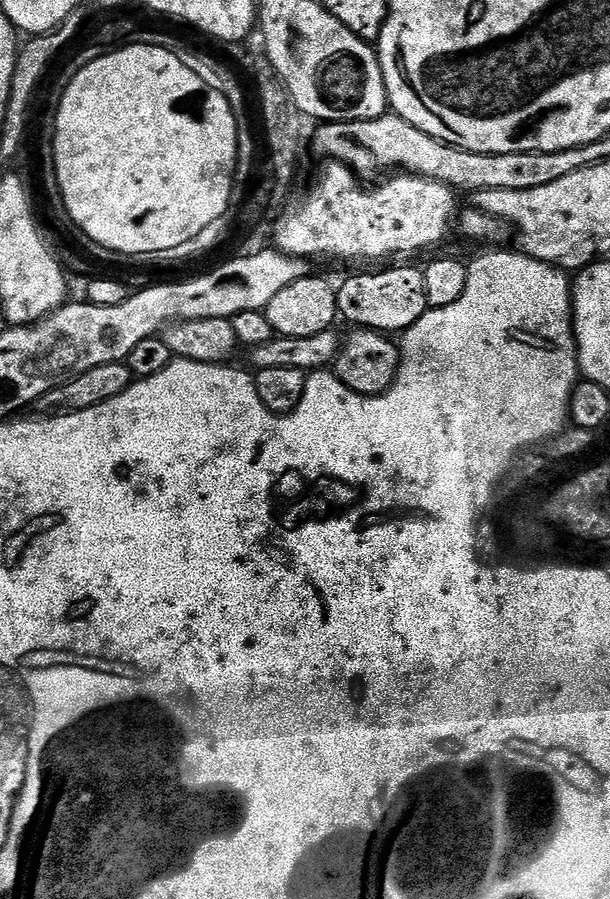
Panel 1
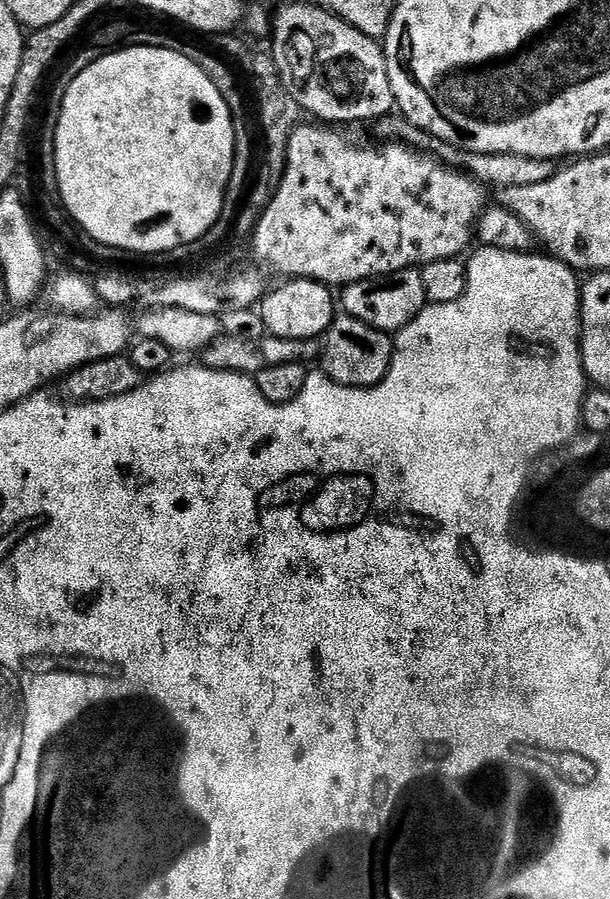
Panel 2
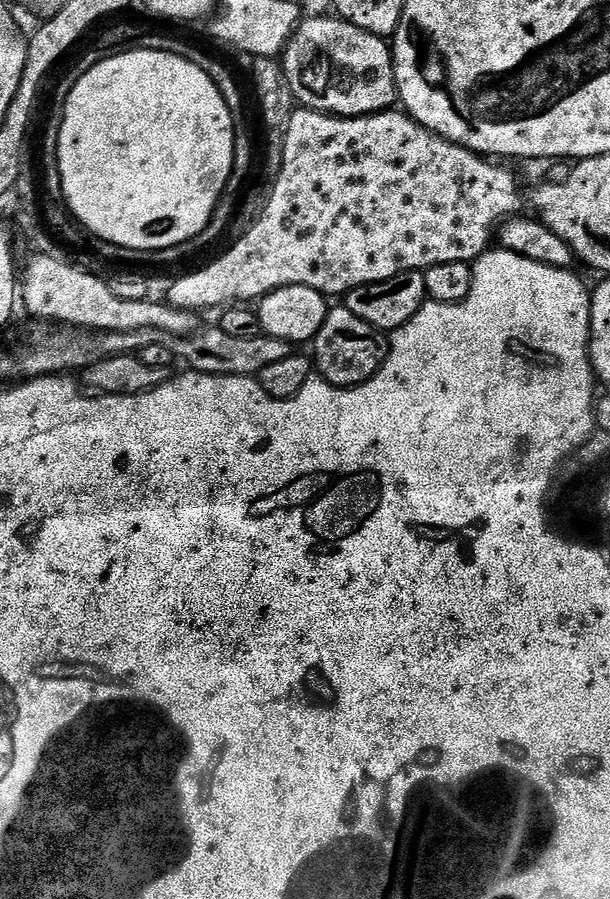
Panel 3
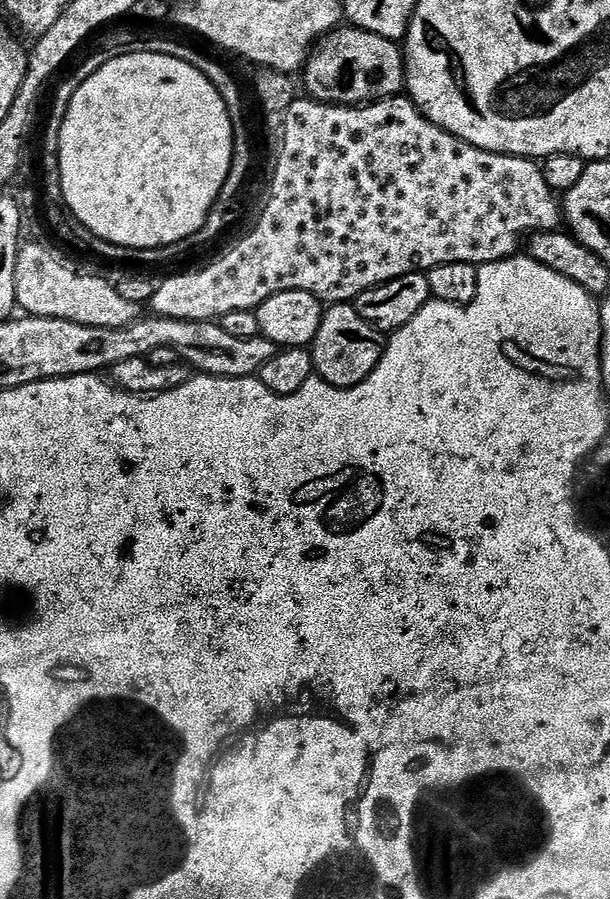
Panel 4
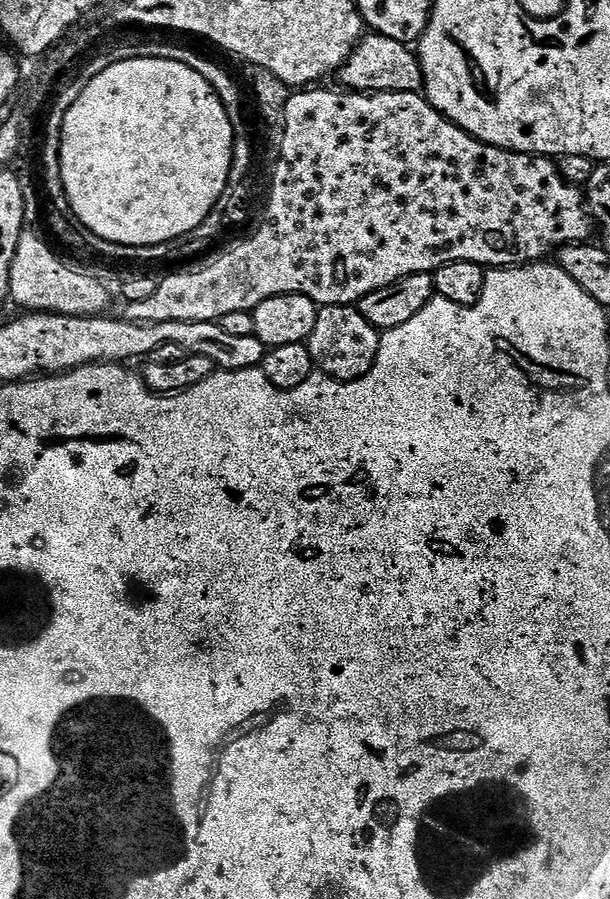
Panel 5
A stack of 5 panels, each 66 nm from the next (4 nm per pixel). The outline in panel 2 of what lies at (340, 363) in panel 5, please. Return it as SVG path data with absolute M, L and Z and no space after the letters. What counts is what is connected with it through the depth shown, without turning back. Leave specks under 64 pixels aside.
M340 314L322 337L318 364L325 376L344 388L373 388L384 381L390 370L393 347L394 340L389 333L380 332L366 322L358 322L353 316Z

